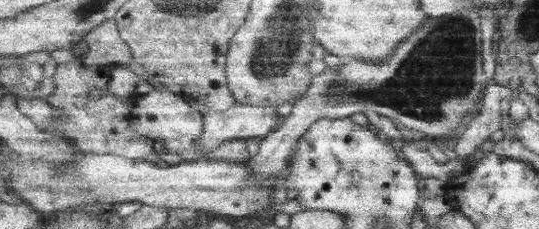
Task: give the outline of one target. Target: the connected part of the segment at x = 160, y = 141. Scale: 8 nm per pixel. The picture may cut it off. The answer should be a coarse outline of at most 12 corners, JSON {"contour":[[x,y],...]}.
{"contour":[[117,19],[59,65],[46,99],[83,152],[146,160],[199,150],[202,112],[152,88],[122,101],[134,59]]}

